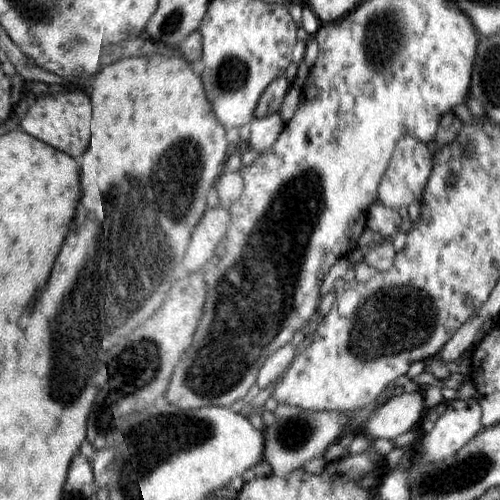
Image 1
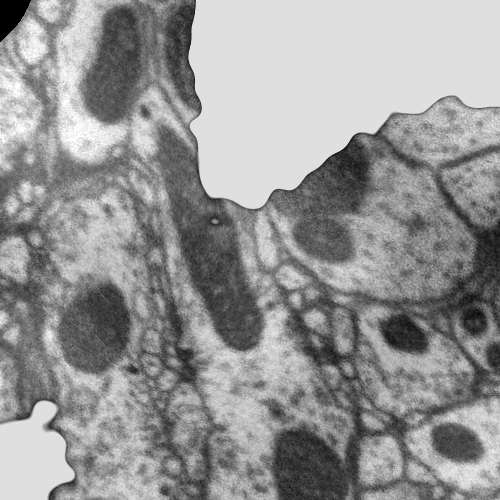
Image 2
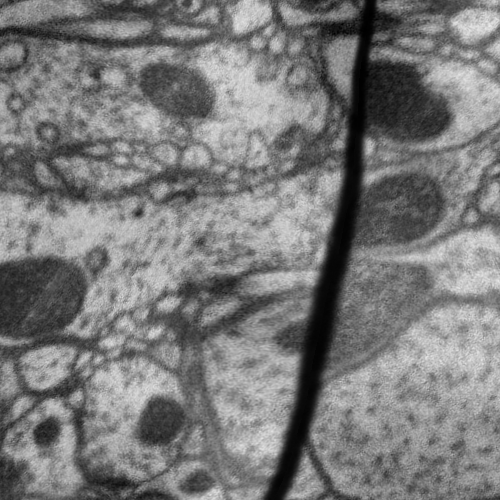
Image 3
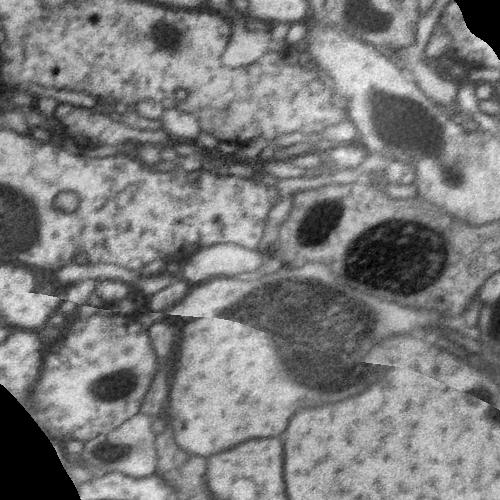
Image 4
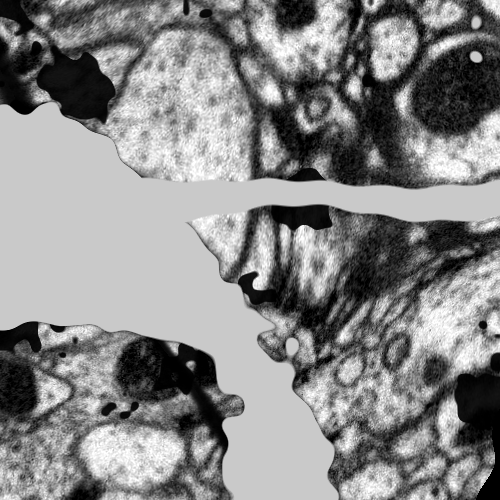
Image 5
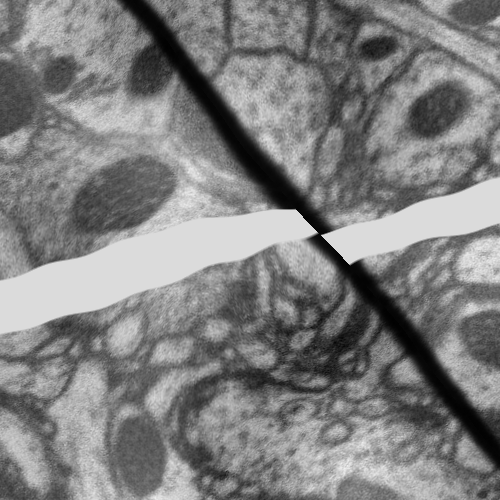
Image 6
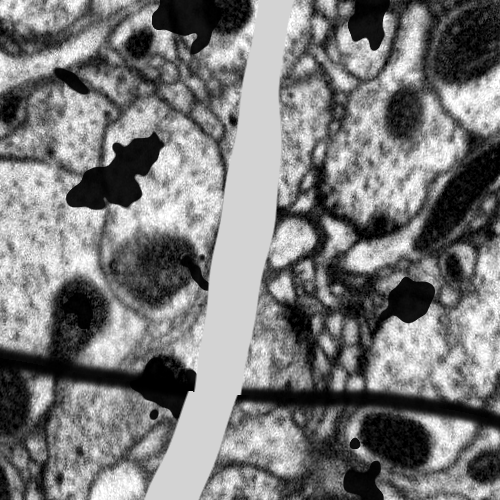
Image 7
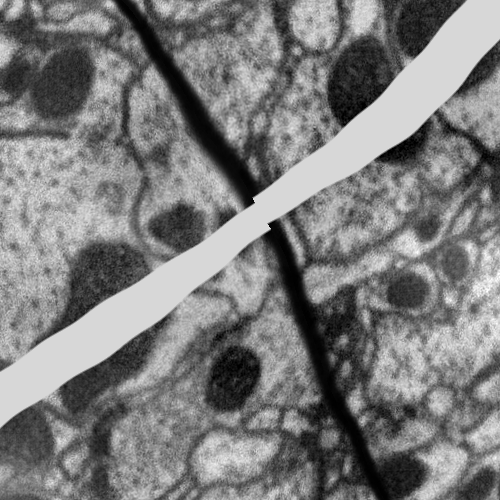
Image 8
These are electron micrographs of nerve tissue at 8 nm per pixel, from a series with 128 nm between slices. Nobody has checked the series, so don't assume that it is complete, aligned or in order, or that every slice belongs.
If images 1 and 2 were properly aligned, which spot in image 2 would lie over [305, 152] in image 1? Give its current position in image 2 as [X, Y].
[273, 339]

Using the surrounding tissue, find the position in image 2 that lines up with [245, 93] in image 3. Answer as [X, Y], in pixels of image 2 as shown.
[84, 281]

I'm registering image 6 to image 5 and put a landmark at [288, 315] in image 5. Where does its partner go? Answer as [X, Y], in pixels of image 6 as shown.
[307, 317]

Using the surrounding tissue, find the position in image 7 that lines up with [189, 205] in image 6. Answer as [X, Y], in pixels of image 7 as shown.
[191, 347]

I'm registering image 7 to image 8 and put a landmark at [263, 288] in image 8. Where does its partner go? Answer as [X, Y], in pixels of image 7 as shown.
[199, 298]

